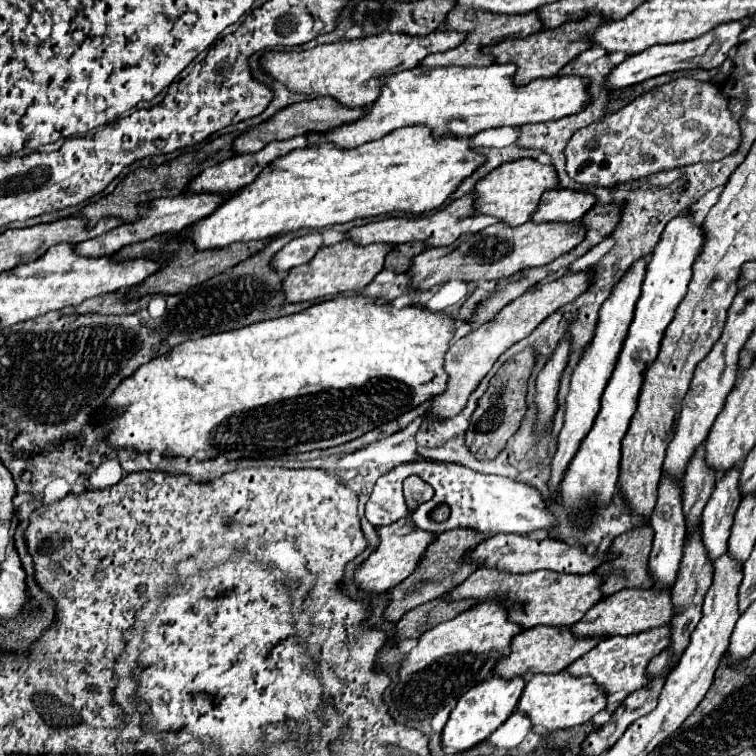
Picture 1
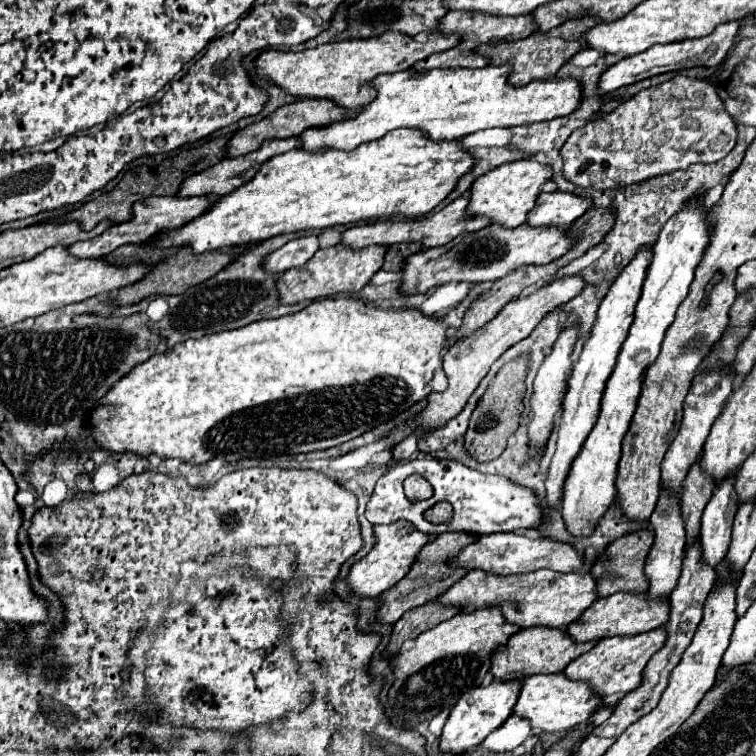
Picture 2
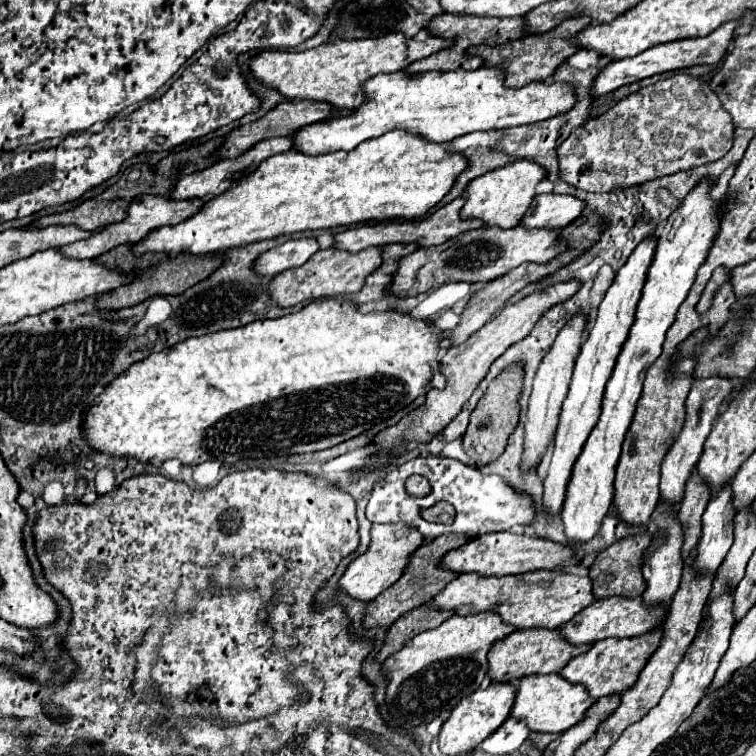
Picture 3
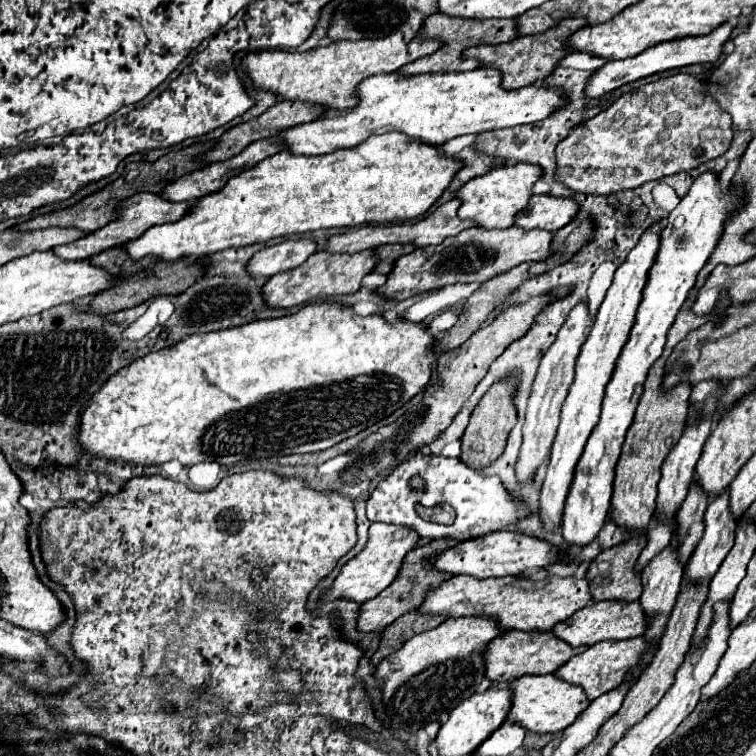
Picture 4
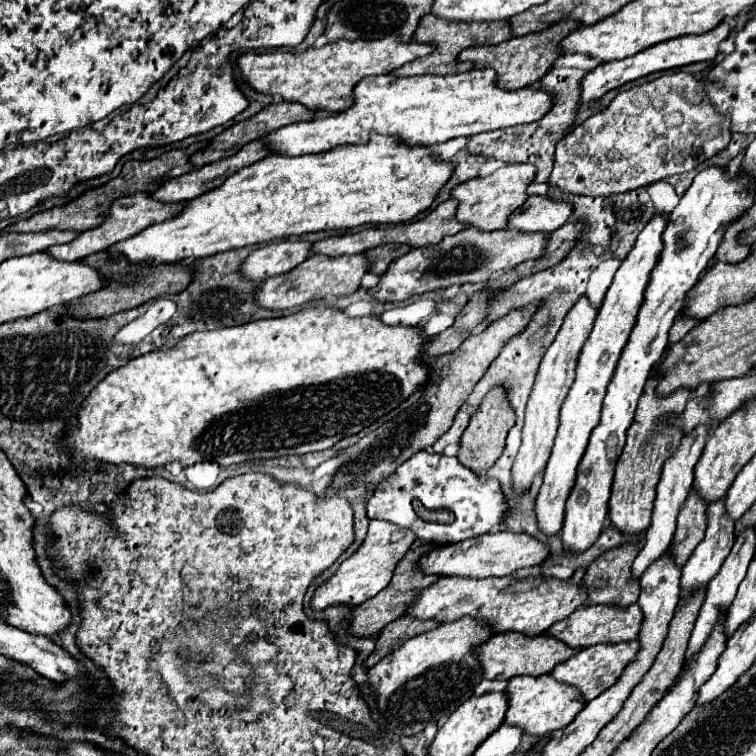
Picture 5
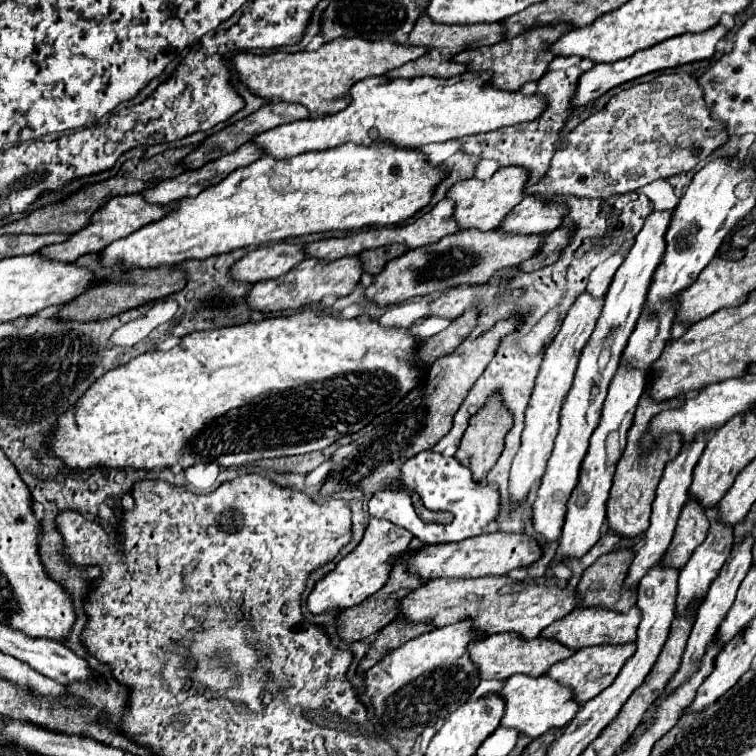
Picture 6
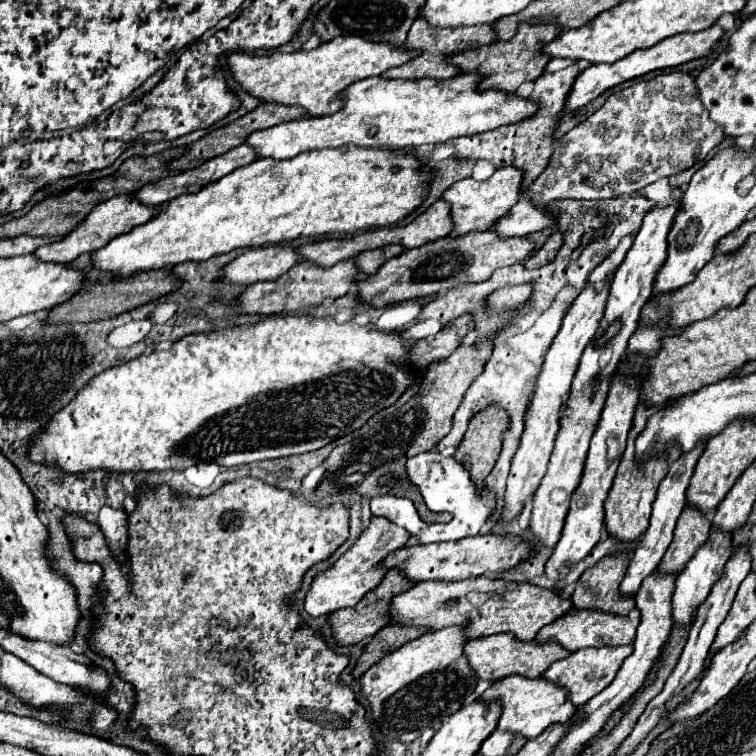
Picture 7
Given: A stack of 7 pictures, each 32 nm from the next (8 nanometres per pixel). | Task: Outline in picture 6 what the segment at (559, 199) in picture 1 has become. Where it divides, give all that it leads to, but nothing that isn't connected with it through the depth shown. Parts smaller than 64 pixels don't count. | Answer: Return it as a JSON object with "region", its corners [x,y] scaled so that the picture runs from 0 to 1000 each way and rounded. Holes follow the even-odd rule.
{"region":[[[693,259],[693,265],[680,272],[680,278],[661,296],[661,307],[683,310],[712,310],[730,307],[743,296],[746,275],[733,270],[714,270],[706,259]]]}

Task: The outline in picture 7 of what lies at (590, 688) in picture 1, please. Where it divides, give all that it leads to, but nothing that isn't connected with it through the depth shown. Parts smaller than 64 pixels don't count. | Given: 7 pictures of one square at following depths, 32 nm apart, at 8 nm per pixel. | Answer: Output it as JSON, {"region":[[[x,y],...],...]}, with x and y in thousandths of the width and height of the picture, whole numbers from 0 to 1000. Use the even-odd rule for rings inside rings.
{"region":[[[672,894],[664,899],[656,899],[646,913],[640,913],[632,923],[635,929],[661,929],[664,944],[659,952],[659,966],[688,971],[693,976],[709,976],[714,974],[728,958],[749,955],[759,942],[762,934],[751,929],[749,915],[720,899],[720,897],[693,897],[693,894]]]}

